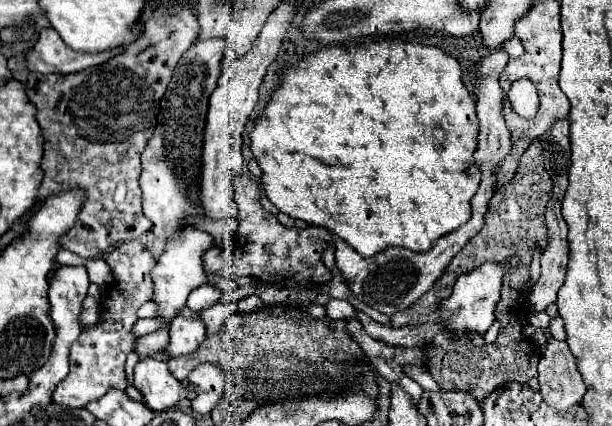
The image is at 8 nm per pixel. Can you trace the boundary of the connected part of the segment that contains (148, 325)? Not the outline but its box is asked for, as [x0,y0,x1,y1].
[134,317,158,335]

